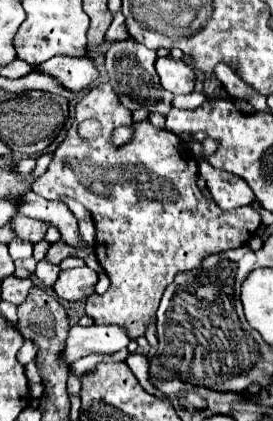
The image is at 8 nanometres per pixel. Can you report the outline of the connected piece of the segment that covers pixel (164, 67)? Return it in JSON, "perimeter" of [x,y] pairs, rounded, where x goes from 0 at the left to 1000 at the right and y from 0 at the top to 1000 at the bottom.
{"perimeter":[[[630,133],[579,138],[571,171],[593,204],[630,223],[696,223],[711,214],[718,176],[674,143],[637,143]]]}

